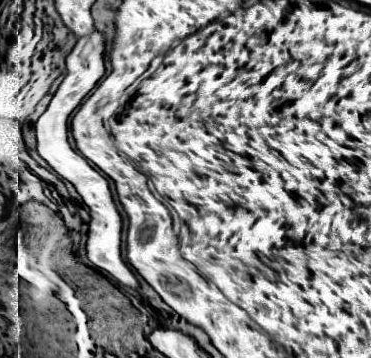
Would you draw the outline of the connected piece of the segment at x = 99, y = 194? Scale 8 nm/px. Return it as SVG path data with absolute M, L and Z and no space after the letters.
M100 32L90 34L90 38L80 38L74 46L74 50L66 58L66 76L62 84L58 86L56 94L52 96L48 110L38 118L36 122L36 138L38 138L38 154L46 160L46 164L64 180L72 182L76 192L80 194L82 202L90 208L90 228L88 228L88 240L86 240L86 256L90 264L118 282L124 288L140 290L140 284L132 270L126 266L122 258L122 216L114 204L110 184L108 180L90 166L90 162L72 150L68 142L68 116L76 110L76 106L82 102L82 98L94 88L94 84L104 74L104 36Z

